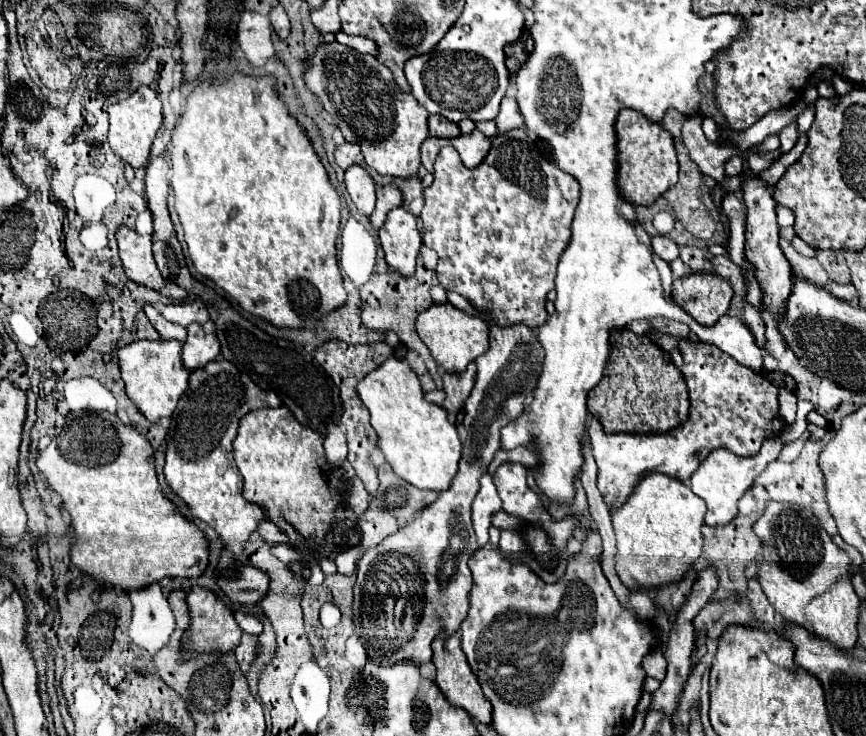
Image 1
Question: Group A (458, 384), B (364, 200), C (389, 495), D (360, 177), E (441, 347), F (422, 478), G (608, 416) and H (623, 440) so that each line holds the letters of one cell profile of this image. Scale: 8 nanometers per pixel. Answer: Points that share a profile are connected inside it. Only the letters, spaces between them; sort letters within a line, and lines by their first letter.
A
B D
C
E
F
G
H

